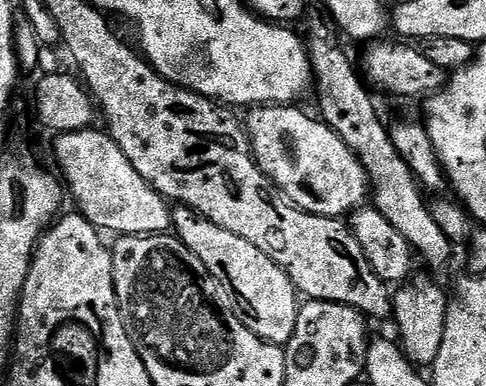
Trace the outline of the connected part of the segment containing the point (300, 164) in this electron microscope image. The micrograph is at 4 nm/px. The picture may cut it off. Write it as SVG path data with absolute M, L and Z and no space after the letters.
M256 106L251 109L246 123L246 135L252 146L252 157L268 175L268 179L284 193L287 203L315 216L347 217L369 199L370 185L364 167L360 165L350 146L338 138L334 129L315 115L307 116L300 106Z

